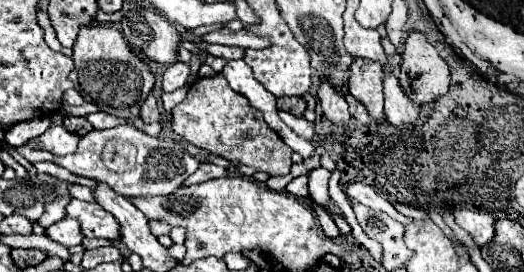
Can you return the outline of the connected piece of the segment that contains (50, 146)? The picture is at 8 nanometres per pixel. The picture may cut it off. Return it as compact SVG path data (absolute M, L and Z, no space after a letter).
M51 126L41 136L31 138L27 146L33 150L47 150L53 156L65 156L77 150L77 142L79 142L77 134L67 132L63 126Z

